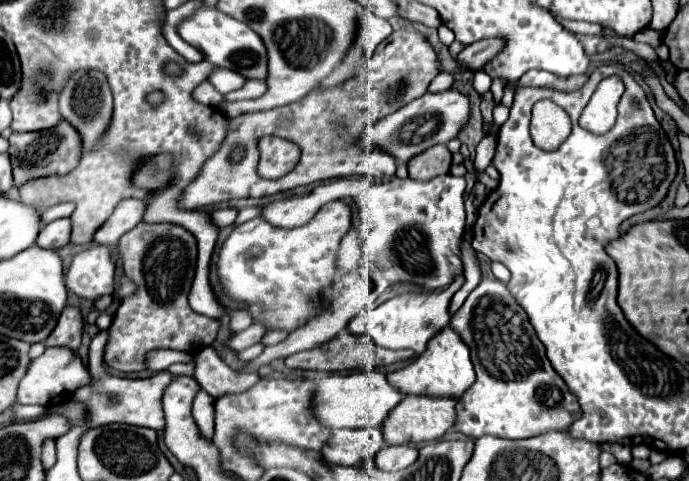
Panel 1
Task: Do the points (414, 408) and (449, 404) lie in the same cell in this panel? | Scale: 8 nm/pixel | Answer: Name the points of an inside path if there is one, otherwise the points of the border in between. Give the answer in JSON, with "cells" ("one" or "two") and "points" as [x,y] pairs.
{"cells":"one","points":[[430,406]]}

